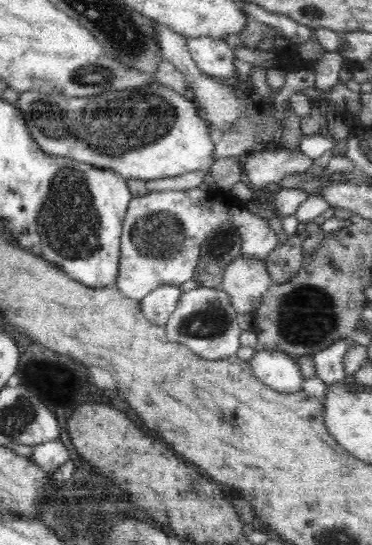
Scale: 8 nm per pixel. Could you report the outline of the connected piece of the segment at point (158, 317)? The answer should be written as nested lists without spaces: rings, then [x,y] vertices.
[[[162,285],[154,288],[143,300],[140,300],[145,318],[157,326],[167,324],[180,299],[180,286]]]

